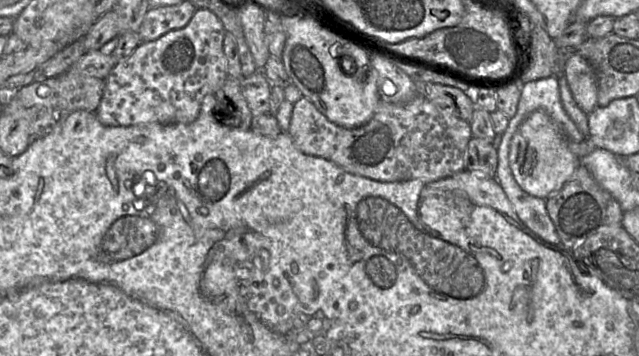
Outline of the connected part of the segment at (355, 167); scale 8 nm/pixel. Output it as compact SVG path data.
M302 96L294 103L286 133L303 153L329 160L352 174L382 182L435 181L463 171L467 146L473 137L469 122L422 96L407 104L380 101L372 118L357 128L345 128L329 121Z

